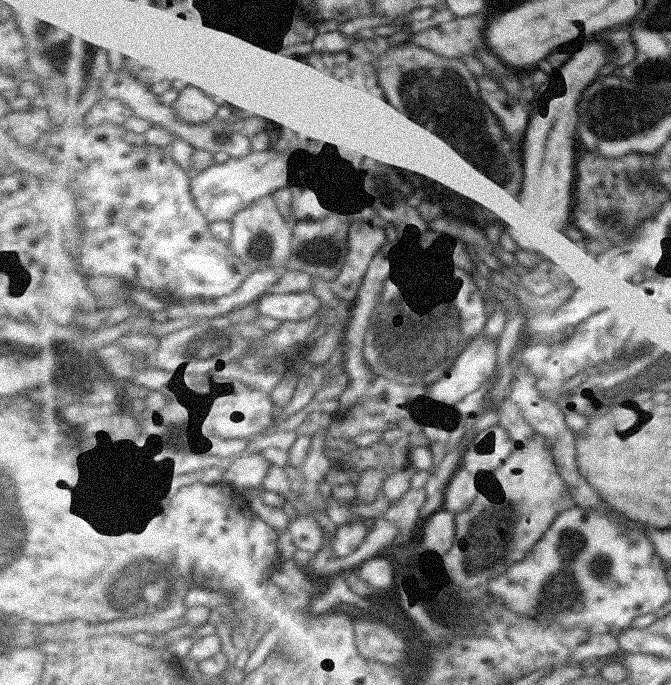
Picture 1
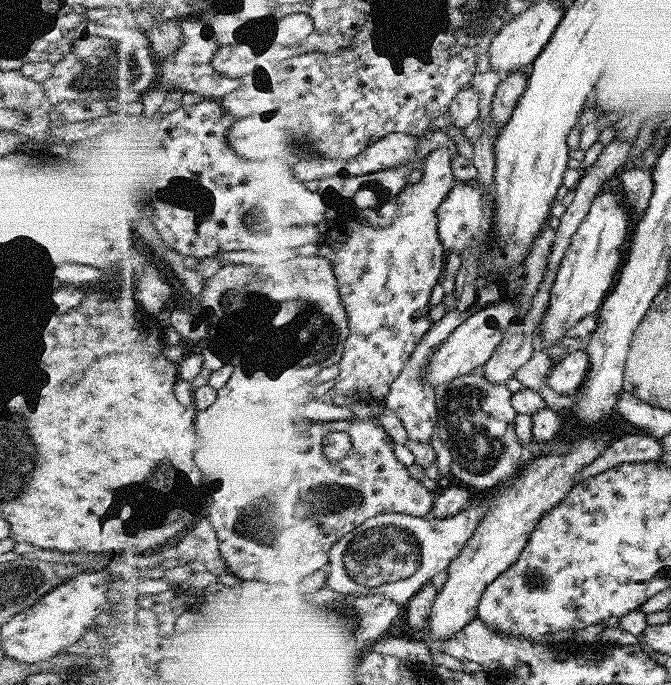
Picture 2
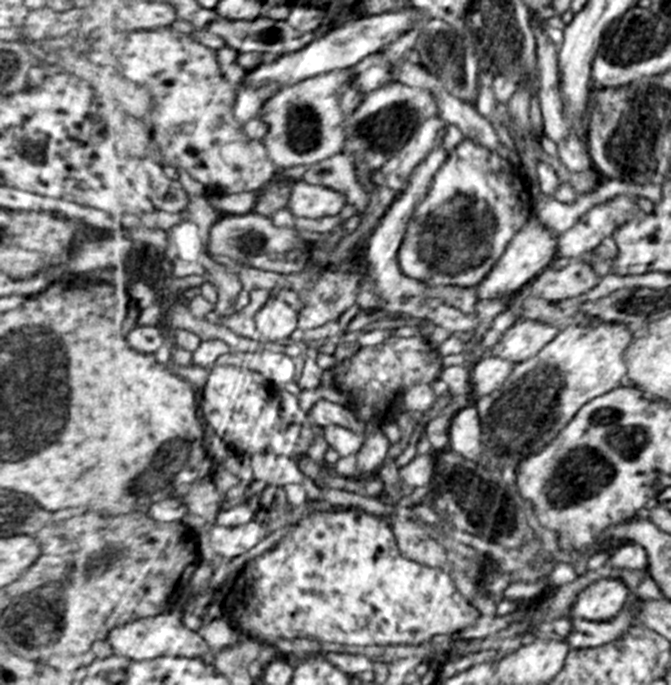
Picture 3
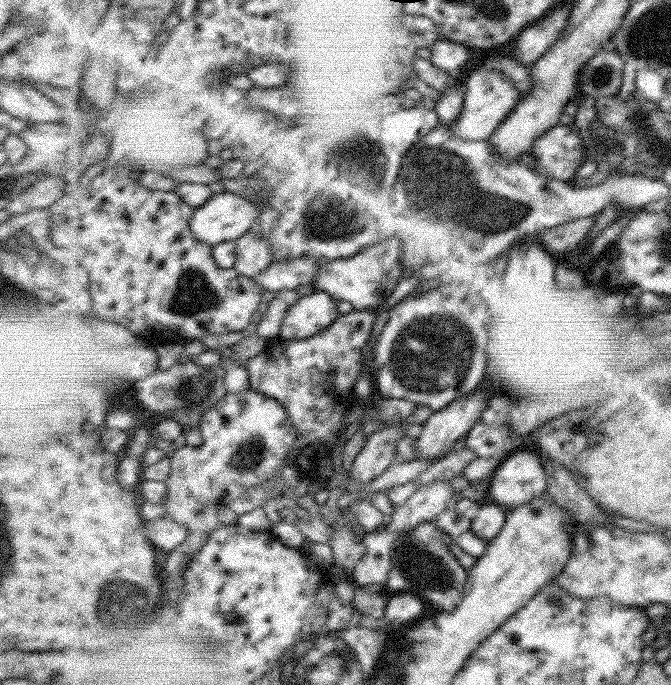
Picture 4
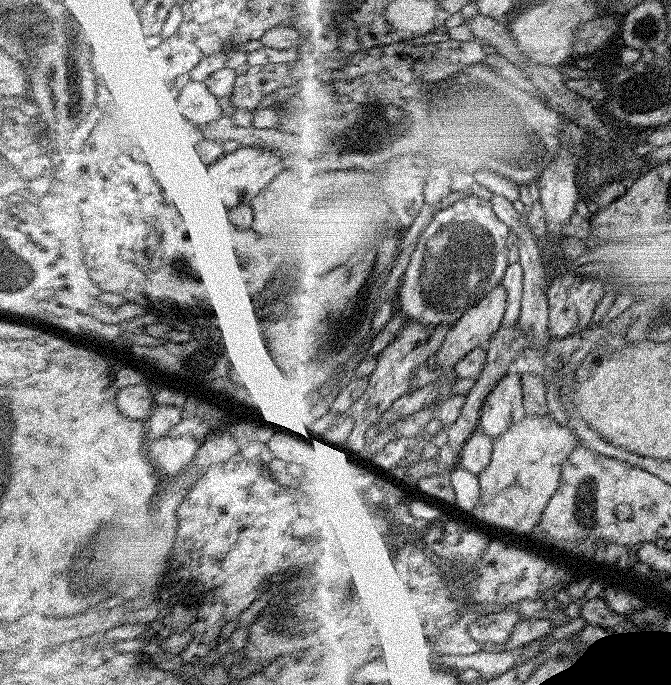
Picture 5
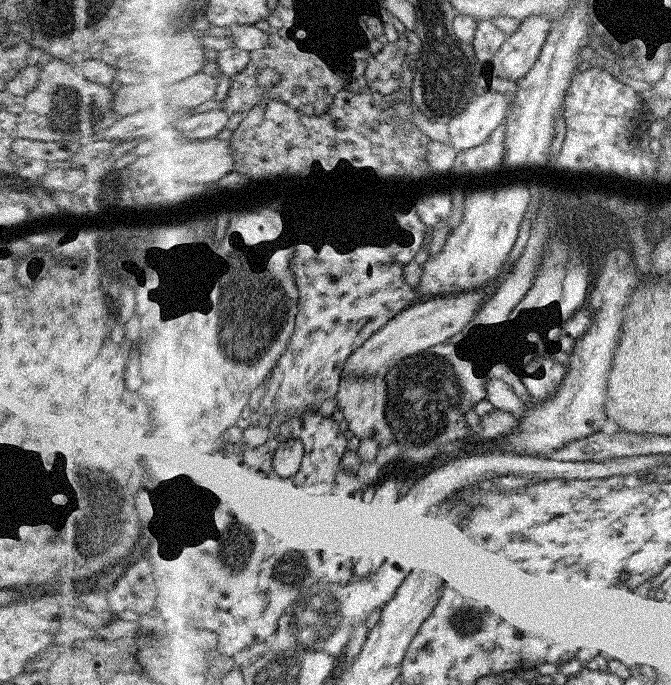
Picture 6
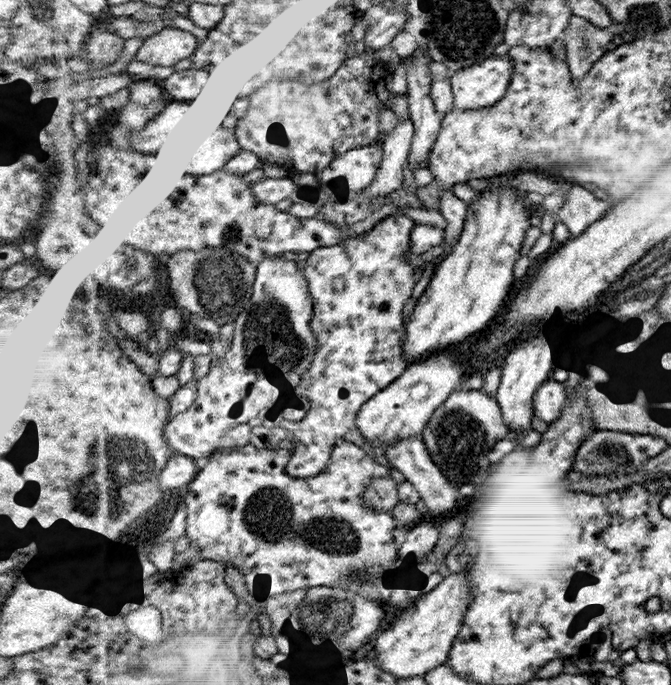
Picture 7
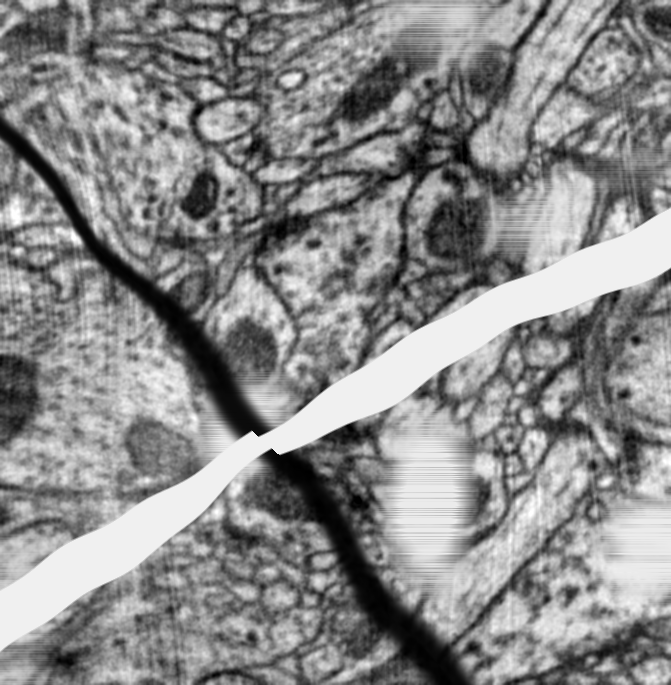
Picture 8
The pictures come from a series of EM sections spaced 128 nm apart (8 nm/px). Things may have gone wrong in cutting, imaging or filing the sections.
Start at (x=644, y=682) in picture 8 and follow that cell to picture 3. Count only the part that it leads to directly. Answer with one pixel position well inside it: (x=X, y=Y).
(x=604, y=601)

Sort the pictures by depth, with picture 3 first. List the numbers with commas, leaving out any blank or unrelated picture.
3, 1, 5, 4, 8, 2, 6, 7

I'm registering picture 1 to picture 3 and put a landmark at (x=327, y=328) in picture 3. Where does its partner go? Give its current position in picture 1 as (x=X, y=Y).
(x=299, y=427)

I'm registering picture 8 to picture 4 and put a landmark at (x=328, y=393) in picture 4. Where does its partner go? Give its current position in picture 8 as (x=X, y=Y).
(x=332, y=277)

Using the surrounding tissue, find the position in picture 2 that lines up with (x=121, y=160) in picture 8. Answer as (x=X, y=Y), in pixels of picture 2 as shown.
(x=159, y=178)

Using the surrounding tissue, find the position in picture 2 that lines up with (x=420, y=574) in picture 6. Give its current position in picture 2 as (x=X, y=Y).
(x=498, y=532)

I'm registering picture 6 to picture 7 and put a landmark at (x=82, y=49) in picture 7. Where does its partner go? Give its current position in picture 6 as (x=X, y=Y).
(x=106, y=119)

